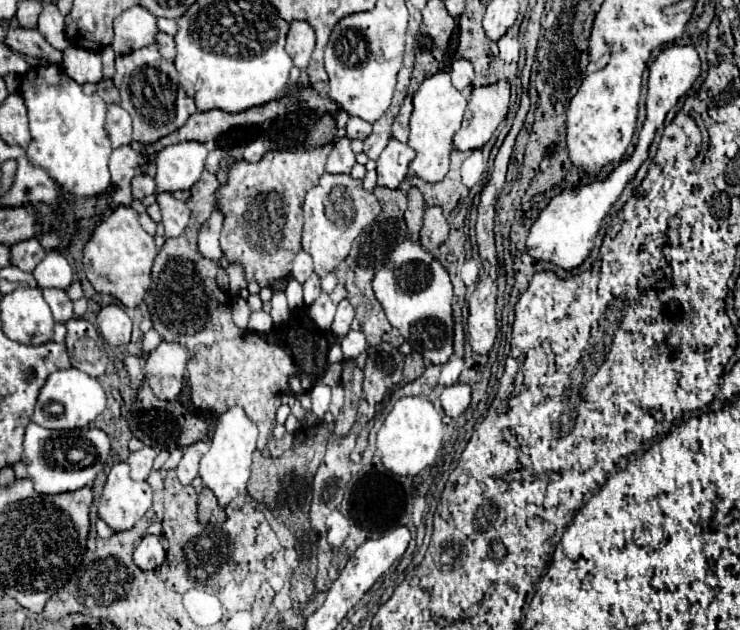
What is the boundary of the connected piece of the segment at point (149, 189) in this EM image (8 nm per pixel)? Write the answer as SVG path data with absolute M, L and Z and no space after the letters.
M146 173L136 175L130 185L132 185L132 197L134 197L134 199L142 199L142 197L146 197L146 195L154 195L154 193L156 193L156 183L154 183L154 179L148 177Z

